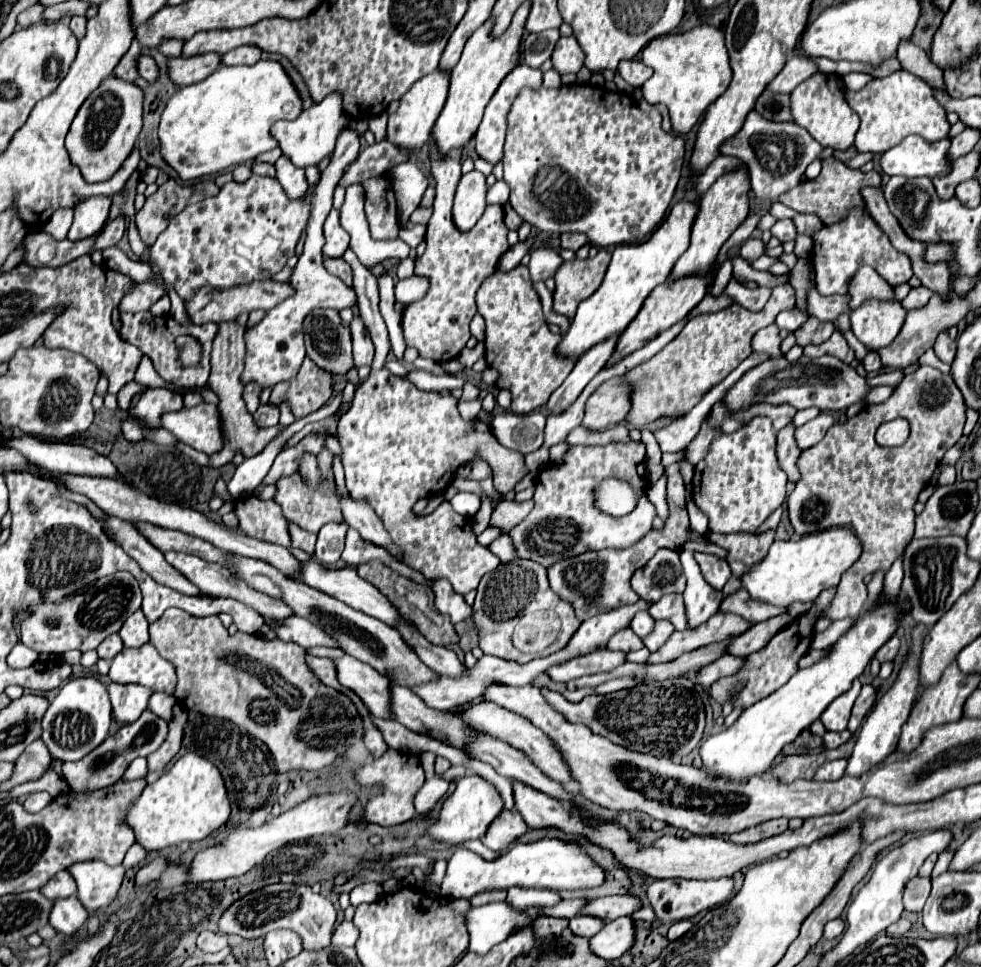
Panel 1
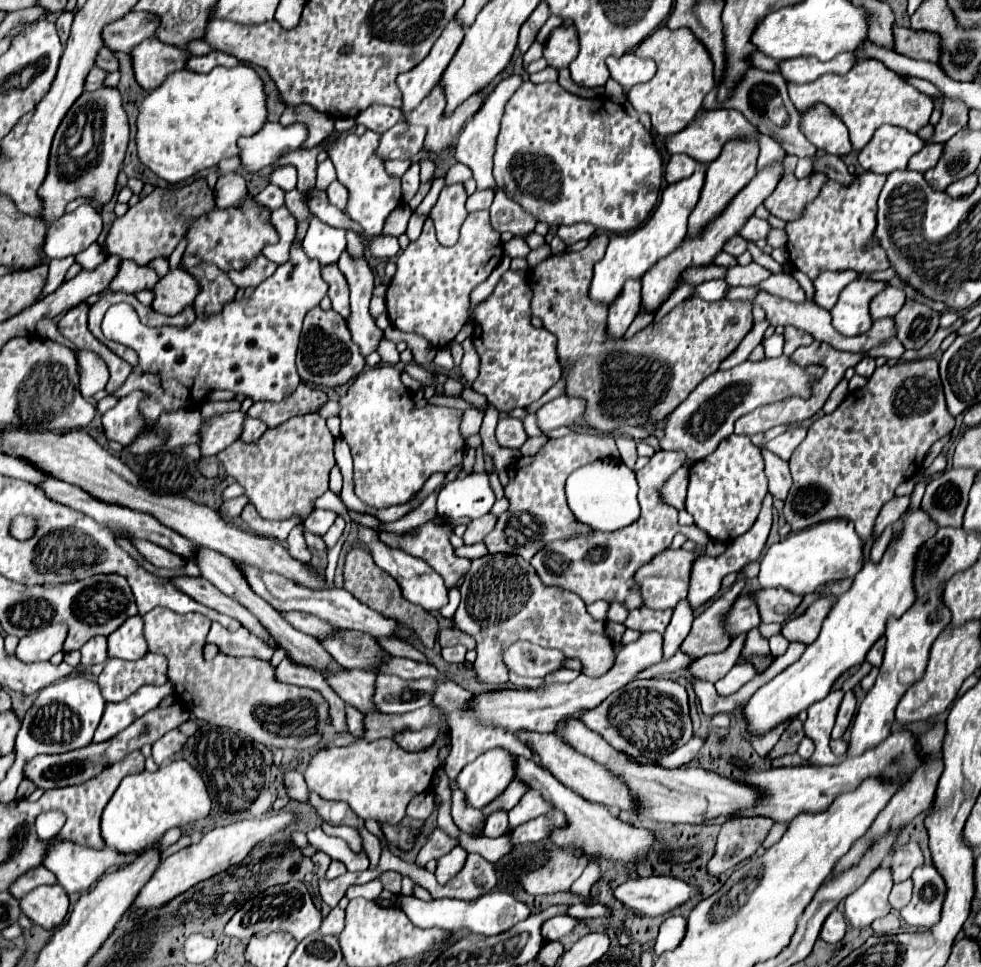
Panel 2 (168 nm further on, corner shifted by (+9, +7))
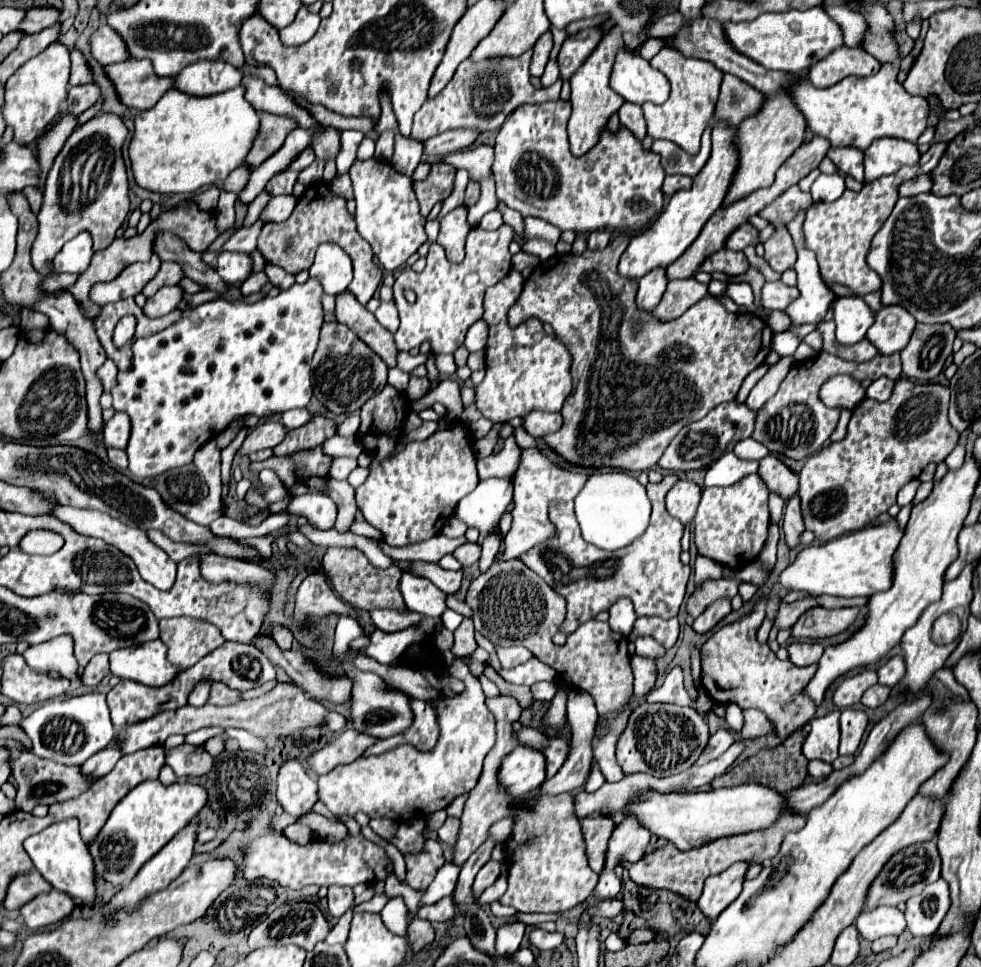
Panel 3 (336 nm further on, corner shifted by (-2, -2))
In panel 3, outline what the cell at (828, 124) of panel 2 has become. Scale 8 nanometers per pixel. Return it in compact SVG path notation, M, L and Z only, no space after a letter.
M829 149L827 155L839 171L843 171L845 175L853 177L855 181L863 183L863 153L857 149Z

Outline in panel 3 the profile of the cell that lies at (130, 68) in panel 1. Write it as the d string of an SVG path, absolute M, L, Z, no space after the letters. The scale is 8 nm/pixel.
M93 83L71 87L67 93L67 111L77 117L83 111L87 111L89 107L93 107L97 103L97 99L99 99L99 87Z

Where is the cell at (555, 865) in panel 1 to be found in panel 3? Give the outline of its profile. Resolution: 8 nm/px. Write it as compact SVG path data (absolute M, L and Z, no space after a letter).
M447 861L441 871L437 871L433 883L427 887L425 895L421 897L419 901L419 907L425 907L425 905L431 905L447 895L451 895L455 891L455 883L457 883L457 877L459 877L459 867L451 861Z

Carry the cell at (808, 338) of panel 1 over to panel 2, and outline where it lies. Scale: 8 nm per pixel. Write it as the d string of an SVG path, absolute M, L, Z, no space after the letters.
M786 326L784 328L784 338L786 338L786 344L784 344L784 354L792 354L798 346L808 346L814 342L814 338L808 334L808 332L802 332L794 326Z

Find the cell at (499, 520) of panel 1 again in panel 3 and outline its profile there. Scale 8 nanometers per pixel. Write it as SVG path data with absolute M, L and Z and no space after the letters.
M465 543L461 547L457 547L453 551L453 557L463 565L463 567L469 567L469 565L475 565L479 561L479 555L481 555L481 547L477 543Z

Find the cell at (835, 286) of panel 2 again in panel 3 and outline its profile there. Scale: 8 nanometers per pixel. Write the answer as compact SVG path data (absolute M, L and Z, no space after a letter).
M799 211L793 217L793 221L789 221L787 225L797 249L795 273L799 281L799 297L785 307L785 313L789 315L793 325L819 323L829 311L829 301L833 301L835 297L819 275L819 267L815 265L813 251L805 247L805 237L801 229L803 221L805 221L805 211Z

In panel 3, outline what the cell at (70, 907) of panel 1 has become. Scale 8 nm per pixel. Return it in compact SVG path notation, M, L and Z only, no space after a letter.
M53 889L49 893L39 893L31 901L27 901L21 907L21 917L31 931L37 931L61 923L67 915L71 915L73 907L75 905L69 895Z

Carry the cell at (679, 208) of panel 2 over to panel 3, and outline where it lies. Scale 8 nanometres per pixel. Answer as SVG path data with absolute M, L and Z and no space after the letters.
M721 121L713 123L713 129L711 129L713 151L711 151L709 161L699 171L699 175L693 177L693 187L677 191L669 199L669 203L663 207L659 217L645 231L641 231L639 235L635 235L631 239L627 251L621 255L621 263L619 263L619 273L623 277L641 279L655 267L671 265L697 239L697 235L701 233L707 219L721 207L721 203L729 191L729 185L737 173L737 165L739 165L737 155L739 153L737 153L733 137L735 137L735 129L731 129L729 125L725 125Z

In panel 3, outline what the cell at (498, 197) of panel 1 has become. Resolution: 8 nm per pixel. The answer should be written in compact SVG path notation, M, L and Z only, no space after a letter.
M489 211L483 219L481 219L481 223L479 223L479 227L483 227L485 231L495 231L495 229L499 229L503 225L503 217L501 217L501 211Z

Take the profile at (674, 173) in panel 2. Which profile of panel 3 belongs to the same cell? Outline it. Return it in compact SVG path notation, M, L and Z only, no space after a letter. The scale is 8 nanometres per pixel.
M669 175L669 177L665 177L665 183L663 183L663 187L661 187L661 191L665 193L665 195L673 195L675 191L679 191L679 189L689 189L689 185L691 185L691 177L681 177L681 175Z

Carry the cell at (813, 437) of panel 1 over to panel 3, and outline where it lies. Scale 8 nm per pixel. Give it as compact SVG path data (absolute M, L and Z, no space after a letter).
M765 457L759 461L759 471L757 475L763 479L763 483L767 485L769 493L777 493L779 497L783 497L785 501L797 491L799 487L799 479L797 475L793 475L777 457Z

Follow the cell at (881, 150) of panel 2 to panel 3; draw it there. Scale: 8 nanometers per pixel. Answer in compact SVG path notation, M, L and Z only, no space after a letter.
M875 139L865 151L865 181L885 177L895 173L903 165L915 165L919 161L919 151L915 143L901 139Z

